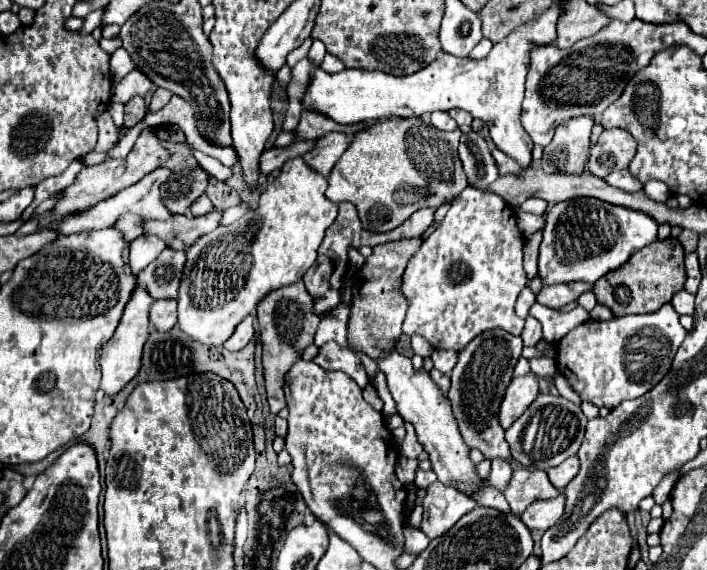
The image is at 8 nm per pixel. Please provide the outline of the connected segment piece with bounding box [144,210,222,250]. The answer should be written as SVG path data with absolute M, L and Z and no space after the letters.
M212 210L204 216L186 216L174 214L168 220L148 220L144 224L144 234L154 234L166 242L168 248L188 250L200 236L212 232L220 226L222 210Z

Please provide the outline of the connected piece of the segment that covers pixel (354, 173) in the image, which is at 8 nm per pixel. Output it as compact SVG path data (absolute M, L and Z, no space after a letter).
M388 118L378 120L370 128L358 132L352 144L336 162L334 170L328 176L326 196L332 202L352 202L358 210L360 222L368 232L390 232L400 226L406 218L410 218L418 208L434 206L438 208L444 200L452 200L460 190L468 186L466 174L462 170L458 158L458 140L462 132L456 128L454 132L442 132L432 128L432 124L422 118Z

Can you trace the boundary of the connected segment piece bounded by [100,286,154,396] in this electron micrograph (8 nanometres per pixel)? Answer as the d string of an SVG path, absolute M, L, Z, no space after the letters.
M136 286L132 296L130 296L130 302L126 304L126 310L124 310L124 316L114 332L114 336L104 344L104 348L100 350L100 366L102 366L102 382L100 382L100 388L106 396L114 396L118 394L134 376L136 372L140 370L140 360L142 360L142 346L150 334L148 330L148 314L150 314L150 306L152 306L154 298L142 288L142 286Z

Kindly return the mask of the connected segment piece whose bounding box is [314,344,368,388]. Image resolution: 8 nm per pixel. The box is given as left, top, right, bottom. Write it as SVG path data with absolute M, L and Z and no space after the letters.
M324 344L318 352L318 356L314 358L314 362L318 366L322 366L324 370L340 370L340 372L346 372L350 378L356 380L356 384L360 388L366 388L368 386L368 376L366 376L366 370L360 362L360 358L350 350L342 350L338 348L338 344Z

